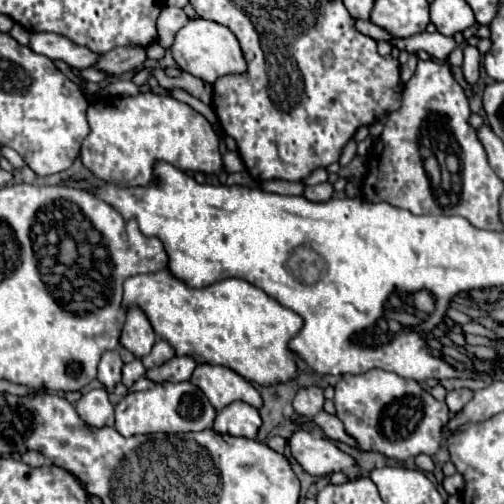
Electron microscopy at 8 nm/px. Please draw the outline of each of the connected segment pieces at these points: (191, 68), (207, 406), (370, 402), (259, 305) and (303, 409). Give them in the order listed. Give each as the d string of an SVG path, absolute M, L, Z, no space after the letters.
M204 18L188 20L188 24L176 34L176 40L170 50L174 54L176 64L184 72L188 72L208 84L214 84L218 78L228 76L228 74L246 74L246 58L238 46L238 40L234 38L234 34L230 30L226 30L226 26L204 20Z
M162 382L146 392L132 392L116 404L116 430L122 436L154 434L154 432L200 432L212 426L216 418L214 406L190 382Z
M370 370L366 374L344 374L342 380L336 384L336 396L334 396L336 416L344 424L344 430L348 436L352 436L360 450L364 452L380 452L384 456L392 456L398 460L416 458L418 454L434 456L442 442L444 442L444 426L450 420L450 410L444 402L438 402L426 392L416 380L400 378L392 372L384 370Z
M170 270L138 274L124 282L124 306L132 304L146 312L154 332L174 346L176 356L226 366L260 386L296 378L296 360L288 344L302 330L304 320L246 280L228 278L206 288L190 288Z
M316 386L302 388L294 396L294 410L298 416L314 418L318 412L322 412L322 408L324 408L324 394Z

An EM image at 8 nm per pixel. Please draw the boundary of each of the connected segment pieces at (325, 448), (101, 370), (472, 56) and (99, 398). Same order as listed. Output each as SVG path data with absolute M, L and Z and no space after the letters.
M300 428L288 438L288 444L296 462L312 476L346 472L352 480L358 478L360 468L356 466L354 458L338 450L338 446L328 438L320 438Z
M110 350L110 352L104 352L104 354L102 354L100 364L98 364L98 382L100 382L108 392L114 392L116 384L120 382L122 366L124 366L124 362L122 362L118 350Z
M466 46L464 48L464 66L462 66L462 72L464 72L464 78L466 78L466 82L470 86L474 86L478 82L480 60L482 60L482 54L478 52L476 46Z
M92 388L76 402L78 416L90 426L114 426L114 405L104 388Z

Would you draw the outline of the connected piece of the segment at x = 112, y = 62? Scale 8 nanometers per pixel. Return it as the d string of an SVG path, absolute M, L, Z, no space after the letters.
M130 44L130 46L118 46L102 56L102 62L98 62L96 68L106 70L110 74L122 74L128 70L136 70L146 60L146 46Z

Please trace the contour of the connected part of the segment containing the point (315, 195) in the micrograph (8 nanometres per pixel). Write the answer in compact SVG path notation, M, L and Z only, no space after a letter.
M324 182L324 184L318 184L318 186L306 186L304 188L304 198L310 200L310 202L326 202L332 198L332 184Z

